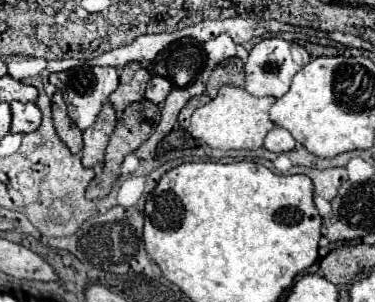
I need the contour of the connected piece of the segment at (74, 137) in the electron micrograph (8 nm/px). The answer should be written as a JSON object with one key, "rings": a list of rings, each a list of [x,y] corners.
{"rings":[[[55,91],[53,99],[51,99],[51,107],[53,107],[53,123],[57,129],[57,135],[67,143],[71,153],[81,153],[83,133],[79,131],[79,127],[75,127],[75,123],[71,123],[69,115],[67,115],[67,107],[63,103],[63,95],[59,91]]]}

